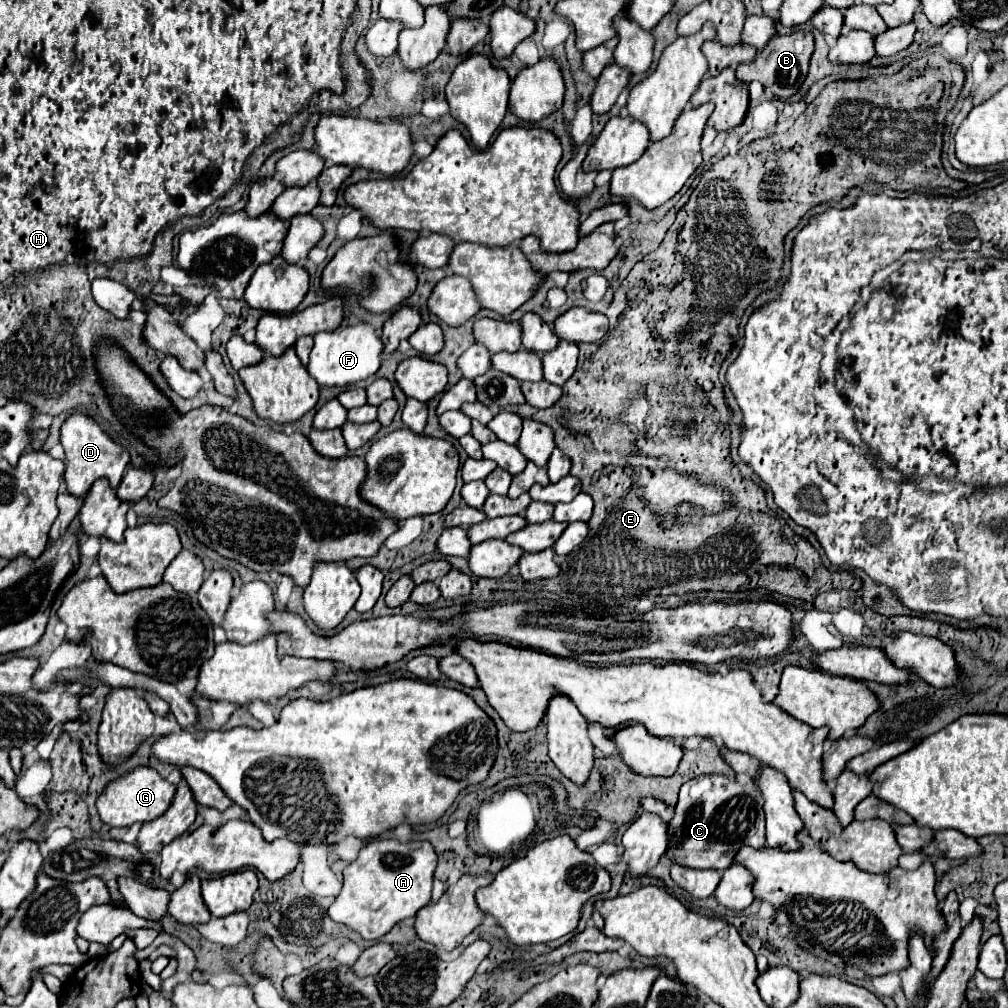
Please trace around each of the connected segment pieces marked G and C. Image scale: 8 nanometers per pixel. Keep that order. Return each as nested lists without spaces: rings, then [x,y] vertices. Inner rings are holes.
[[[138,766],[132,772],[112,780],[104,788],[104,794],[100,794],[100,798],[96,800],[96,808],[104,824],[132,826],[134,822],[150,822],[160,814],[164,814],[174,798],[174,792],[176,792],[176,786],[170,784],[166,778],[162,778],[154,768]]]
[[[724,774],[700,776],[680,788],[676,814],[668,824],[668,858],[684,868],[724,870],[732,864],[740,846],[764,846],[762,794],[750,784],[738,784]],[[696,792],[698,794],[696,794]]]

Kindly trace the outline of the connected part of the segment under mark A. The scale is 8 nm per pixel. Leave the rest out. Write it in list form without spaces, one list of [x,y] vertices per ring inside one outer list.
[[[398,840],[368,842],[354,862],[344,868],[344,886],[336,902],[328,908],[334,922],[356,930],[364,940],[378,940],[394,924],[412,918],[432,896],[432,876],[436,868],[436,852],[430,842],[400,844]]]

